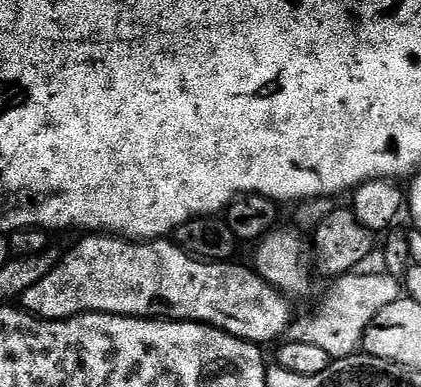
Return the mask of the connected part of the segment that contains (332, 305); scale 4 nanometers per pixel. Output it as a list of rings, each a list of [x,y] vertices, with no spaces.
[[[364,271],[350,272],[348,275],[338,276],[326,297],[325,301],[313,318],[294,318],[282,335],[282,342],[306,342],[307,345],[316,345],[326,350],[330,360],[345,359],[356,354],[362,344],[363,333],[375,320],[381,309],[395,303],[403,295],[402,282],[391,276],[394,274],[363,273]]]

